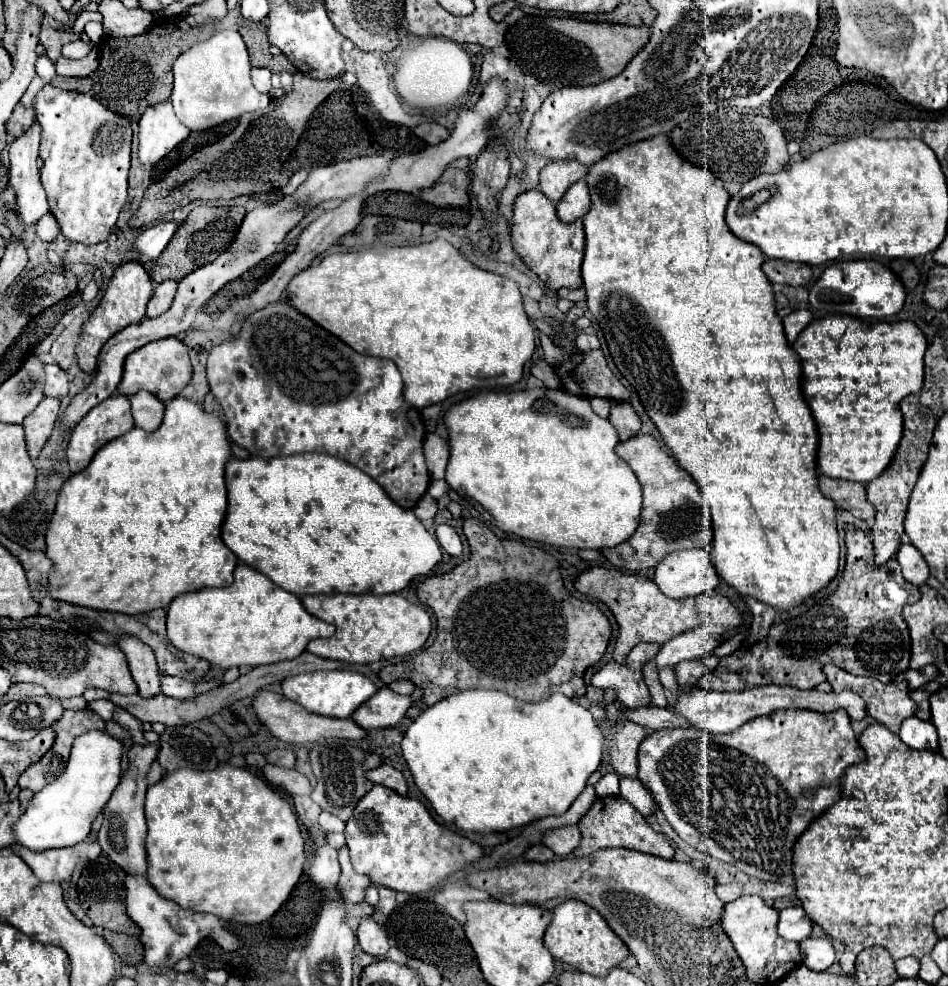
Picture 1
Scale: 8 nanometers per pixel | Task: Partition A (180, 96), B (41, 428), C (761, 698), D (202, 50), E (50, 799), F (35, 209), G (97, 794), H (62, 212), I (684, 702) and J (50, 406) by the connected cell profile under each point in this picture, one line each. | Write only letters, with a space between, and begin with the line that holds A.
A D
B J
C I
E G
F
H

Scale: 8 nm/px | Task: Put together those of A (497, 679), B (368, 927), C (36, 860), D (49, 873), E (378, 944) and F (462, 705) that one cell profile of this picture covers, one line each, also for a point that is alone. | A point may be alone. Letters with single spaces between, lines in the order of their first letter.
A
B E
C D
F

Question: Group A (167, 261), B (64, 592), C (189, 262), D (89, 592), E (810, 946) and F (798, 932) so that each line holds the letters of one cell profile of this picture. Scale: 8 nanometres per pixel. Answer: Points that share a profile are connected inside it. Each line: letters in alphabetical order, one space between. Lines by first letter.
A C
B D
E
F

